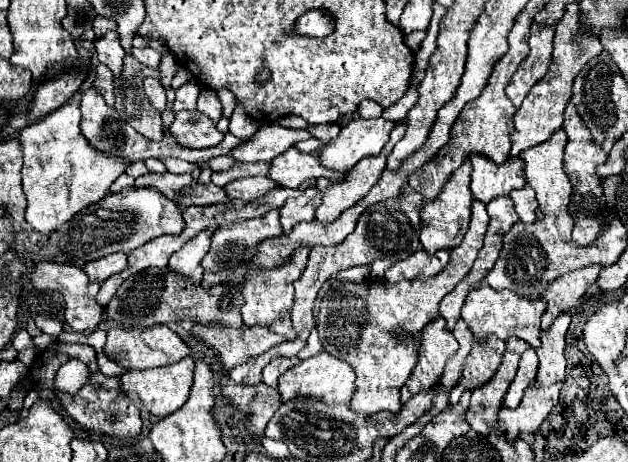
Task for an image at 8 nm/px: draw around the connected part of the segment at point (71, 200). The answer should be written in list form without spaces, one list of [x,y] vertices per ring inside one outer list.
[[[77,93],[66,105],[20,131],[24,153],[22,187],[28,199],[26,221],[40,233],[52,233],[84,207],[104,199],[110,185],[130,165],[124,163],[120,155],[104,155],[102,151],[96,151],[88,139],[84,139],[80,123],[80,93]]]

